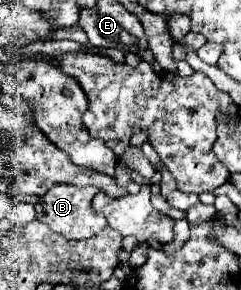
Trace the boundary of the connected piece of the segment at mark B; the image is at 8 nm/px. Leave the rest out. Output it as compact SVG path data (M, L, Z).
M53 185L35 205L37 209L37 219L47 223L53 231L61 233L67 239L87 239L103 231L107 227L107 219L103 215L97 215L91 207L93 197L99 193L95 187L73 187L73 185Z

